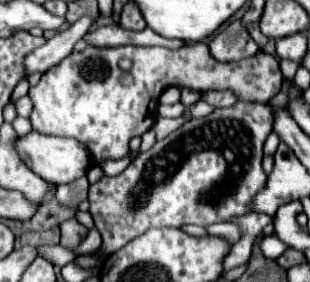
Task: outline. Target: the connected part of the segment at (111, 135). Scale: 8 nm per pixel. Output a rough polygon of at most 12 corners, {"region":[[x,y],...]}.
{"region":[[85,48],[29,88],[33,130],[121,158],[167,86],[269,102],[263,52]]}

